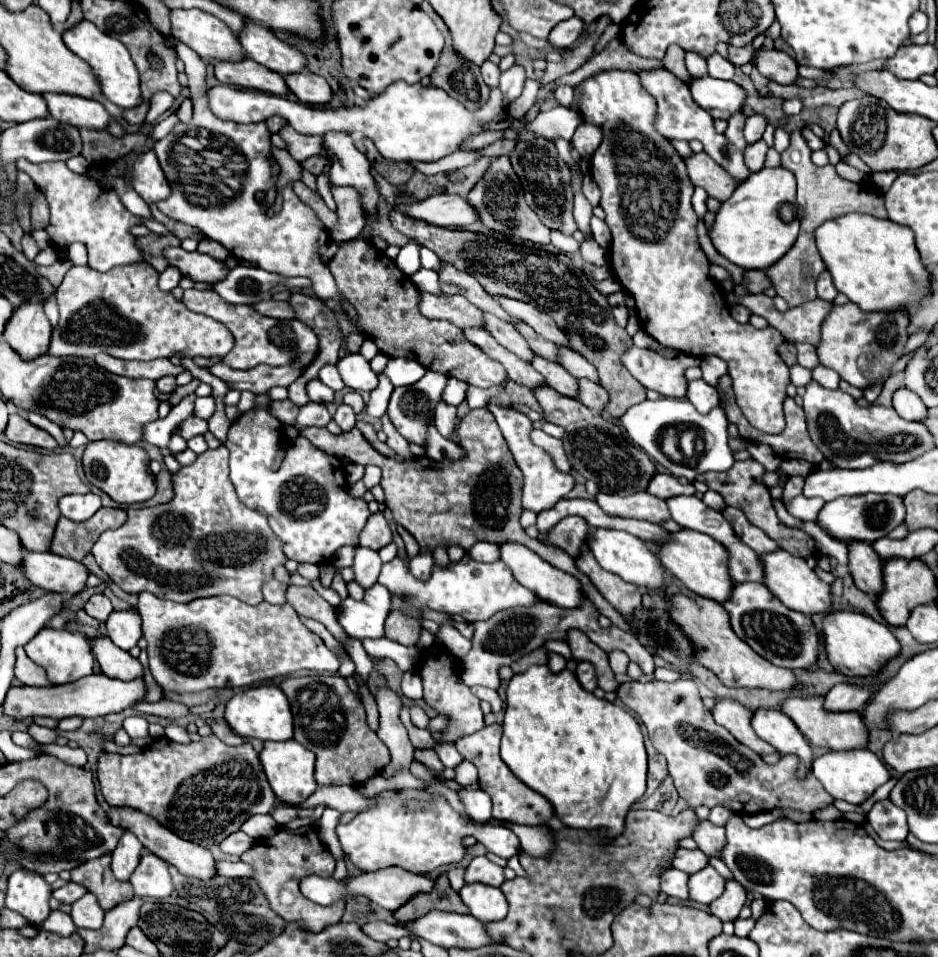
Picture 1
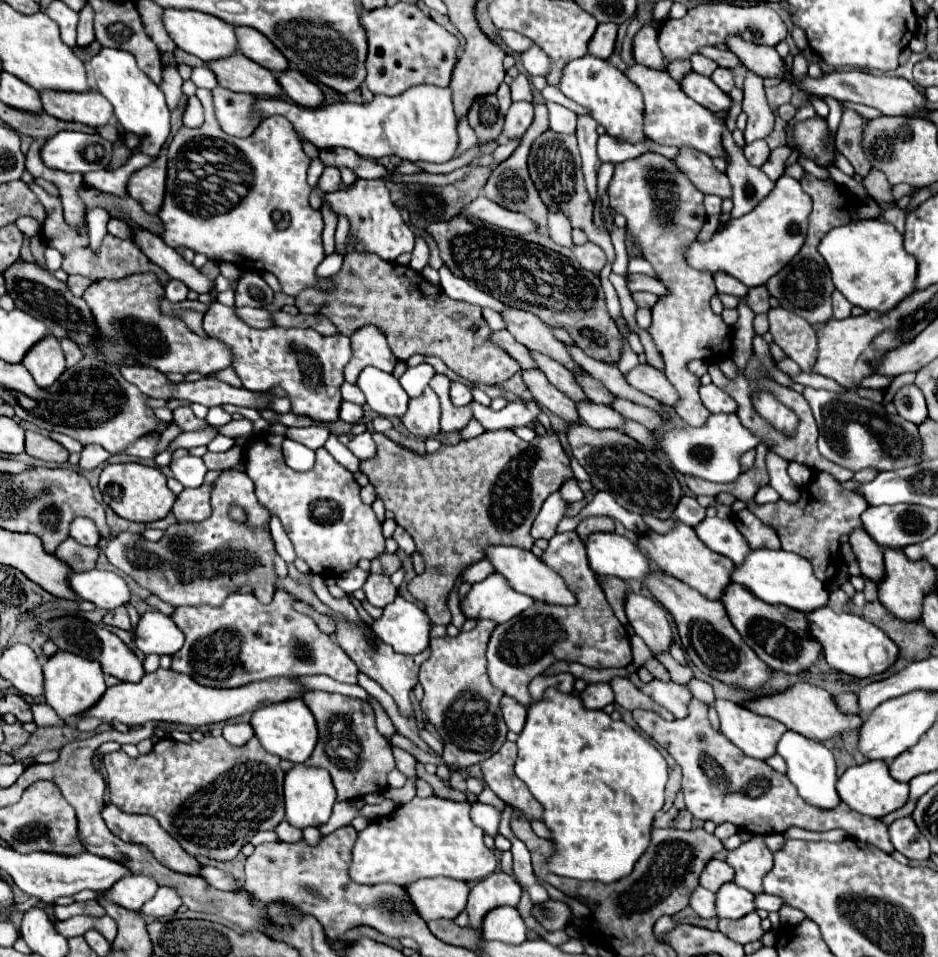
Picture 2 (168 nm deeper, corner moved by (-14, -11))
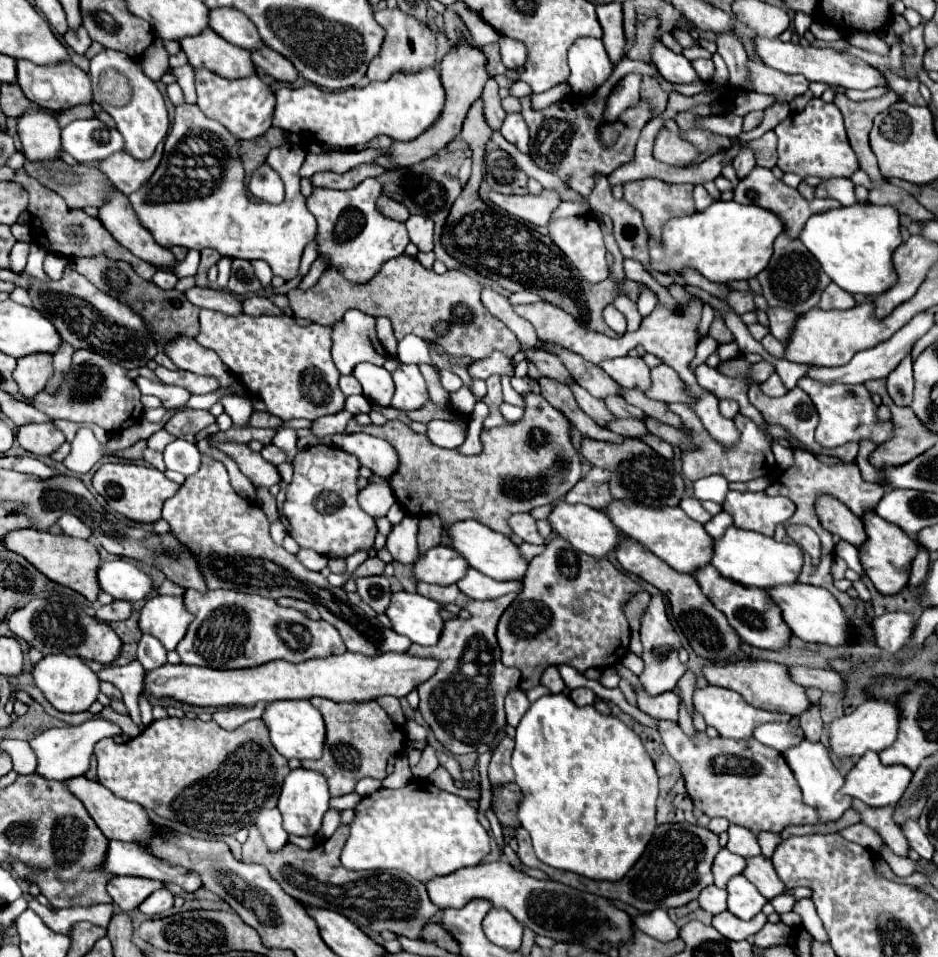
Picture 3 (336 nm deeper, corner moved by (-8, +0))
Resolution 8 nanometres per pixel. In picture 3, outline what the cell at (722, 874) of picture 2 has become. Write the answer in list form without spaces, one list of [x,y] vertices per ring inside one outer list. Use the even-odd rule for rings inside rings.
[[[722,849],[716,855],[716,861],[712,865],[712,873],[714,873],[714,885],[718,885],[720,889],[726,889],[726,883],[730,877],[744,873],[746,869],[746,859],[740,855],[730,853],[728,849]]]

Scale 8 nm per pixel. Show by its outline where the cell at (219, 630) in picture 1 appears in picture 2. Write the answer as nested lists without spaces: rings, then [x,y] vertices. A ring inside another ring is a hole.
[[[278,590],[270,604],[260,604],[252,594],[232,594],[224,606],[180,606],[170,616],[174,624],[184,632],[186,642],[172,656],[172,670],[192,676],[198,684],[210,688],[238,688],[258,680],[270,678],[294,678],[294,676],[312,676],[326,674],[338,682],[356,684],[358,668],[354,660],[338,646],[338,642],[322,634],[310,616],[304,616],[292,608],[292,598],[288,592]]]

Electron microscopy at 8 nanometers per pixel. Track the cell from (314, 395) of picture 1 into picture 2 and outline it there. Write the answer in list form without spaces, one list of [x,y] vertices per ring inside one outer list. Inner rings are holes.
[[[342,402],[340,404],[340,418],[348,424],[356,424],[362,418],[362,408],[352,404],[352,402]]]

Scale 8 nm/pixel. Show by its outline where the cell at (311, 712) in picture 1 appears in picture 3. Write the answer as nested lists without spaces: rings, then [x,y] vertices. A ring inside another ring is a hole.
[[[314,697],[310,699],[310,703],[322,713],[328,737],[324,745],[324,757],[320,761],[302,761],[302,765],[306,769],[324,773],[332,797],[352,793],[354,785],[364,777],[374,777],[382,781],[386,777],[388,759],[392,755],[402,755],[406,745],[404,731],[396,727],[386,711],[376,701],[368,701],[364,705],[346,705]]]

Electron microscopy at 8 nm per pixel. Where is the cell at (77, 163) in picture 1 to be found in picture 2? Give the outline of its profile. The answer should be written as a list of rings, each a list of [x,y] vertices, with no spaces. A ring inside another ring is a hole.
[[[94,206],[94,208],[88,210],[86,220],[88,220],[90,248],[98,250],[100,244],[102,244],[102,240],[104,240],[104,236],[106,236],[106,224],[108,224],[110,216],[108,216],[108,212],[104,208]]]

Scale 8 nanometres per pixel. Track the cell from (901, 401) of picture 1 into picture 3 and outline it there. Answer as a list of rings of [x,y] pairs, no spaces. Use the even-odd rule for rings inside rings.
[[[908,355],[900,365],[888,375],[888,395],[900,407],[908,407],[912,403],[914,379],[912,379],[912,357]]]

